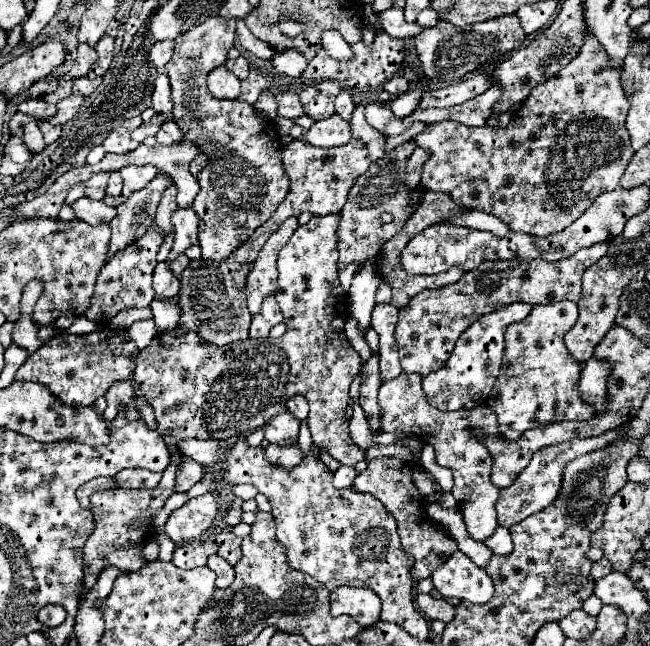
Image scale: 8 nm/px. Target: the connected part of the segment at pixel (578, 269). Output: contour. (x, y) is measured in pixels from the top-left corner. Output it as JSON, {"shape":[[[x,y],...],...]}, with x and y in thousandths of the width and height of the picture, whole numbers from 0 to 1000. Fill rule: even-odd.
{"shape":[[[928,375],[909,384],[897,384],[888,393],[857,406],[829,399],[814,406],[743,406],[734,418],[712,424],[709,433],[697,443],[685,443],[678,449],[651,449],[632,461],[623,477],[614,480],[614,502],[606,520],[617,563],[626,563],[626,576],[645,576],[648,582],[682,570],[700,539],[706,517],[743,486],[771,474],[789,467],[811,467],[817,474],[863,464],[891,467],[897,421],[925,396],[931,396],[931,390],[934,378]]]}

